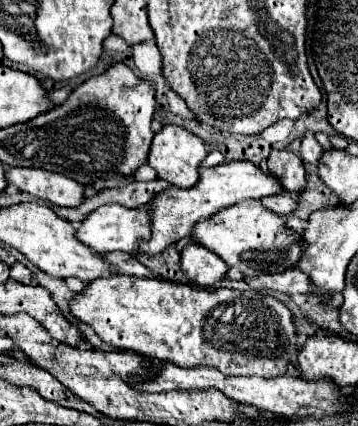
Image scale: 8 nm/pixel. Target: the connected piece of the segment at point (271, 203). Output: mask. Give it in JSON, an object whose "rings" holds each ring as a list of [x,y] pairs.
{"rings":[[[289,193],[265,197],[265,199],[261,199],[261,203],[263,203],[267,209],[275,211],[277,215],[293,215],[293,211],[297,209],[297,201],[295,201]]]}

